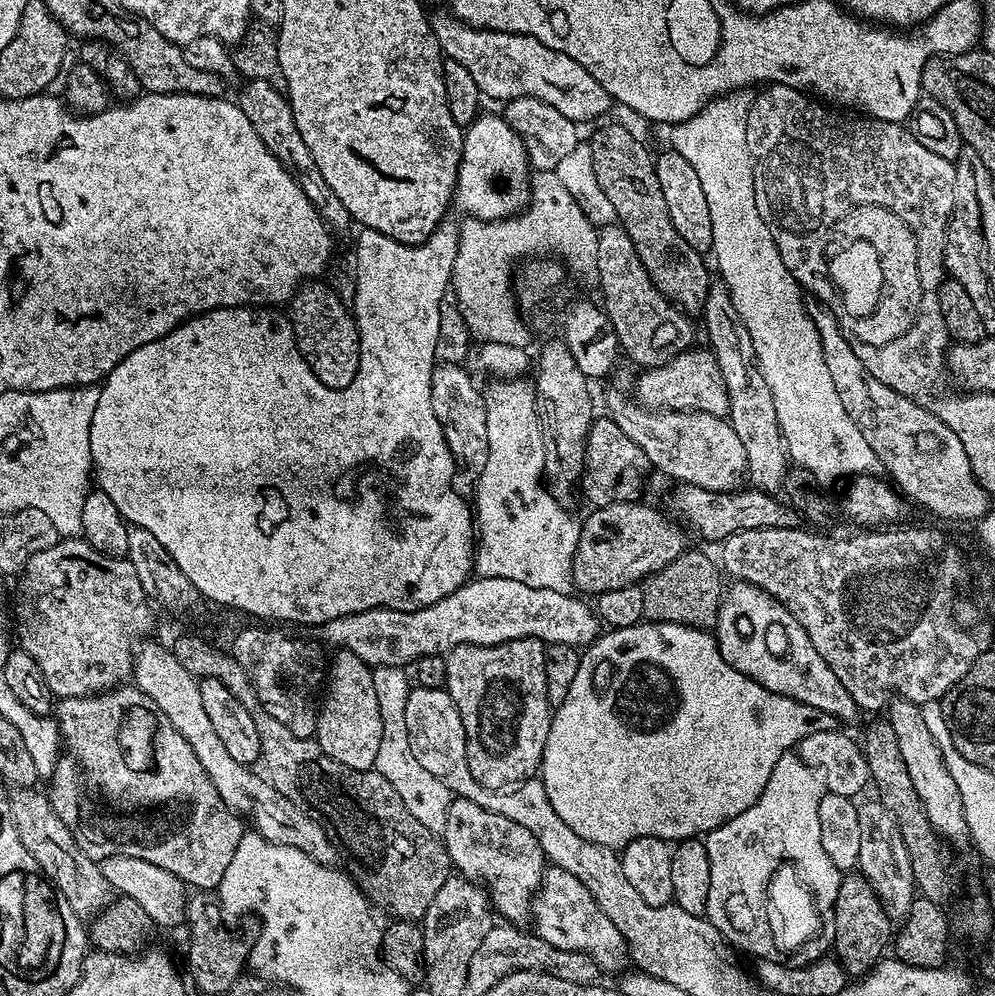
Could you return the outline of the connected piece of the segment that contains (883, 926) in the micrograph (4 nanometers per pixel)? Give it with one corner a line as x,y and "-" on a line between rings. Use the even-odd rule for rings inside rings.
848,874
840,881
838,898
834,906
834,926
836,952
844,971
849,977
859,978
885,955
884,947
889,947
894,936
893,921
888,919
888,911
880,903
878,894
865,876

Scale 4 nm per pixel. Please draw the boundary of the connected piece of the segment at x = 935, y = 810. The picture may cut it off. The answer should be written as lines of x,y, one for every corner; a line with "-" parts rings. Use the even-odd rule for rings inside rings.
896,698
891,701
886,712
886,719
894,730
894,738
898,738
898,751
906,762
906,771
914,781
918,790
918,798
922,798
922,806
930,818
933,828
944,837
949,845
968,844
968,823
962,810
962,798
958,794
958,786
954,786
954,778
950,778
948,767
944,761
938,742
926,728
926,718
921,705
912,704
908,700

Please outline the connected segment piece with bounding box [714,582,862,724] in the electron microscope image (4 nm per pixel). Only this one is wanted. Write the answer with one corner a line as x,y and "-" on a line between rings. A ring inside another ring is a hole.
736,582
733,585
729,592
727,589
723,593
714,629
722,658
726,658
734,670
746,674
774,694
794,698
823,712
831,712
843,723
845,720
852,724
861,717
860,707
850,698
846,686
838,682
838,674
834,674
834,670
826,666
826,658
814,650
800,619
790,614
781,600
775,600
769,592
756,584
-
743,620
748,623
748,636
740,633
740,623

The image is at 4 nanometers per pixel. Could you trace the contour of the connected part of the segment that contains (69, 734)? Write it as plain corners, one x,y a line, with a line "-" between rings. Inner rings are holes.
116,686
111,690
100,690
95,694
77,694
65,696
55,705
54,720
60,727
62,748
68,757
57,759
56,767
50,773
52,789
47,789
48,801
52,803
54,814
66,822
70,834
74,834
74,842
91,860
101,861
111,856
129,856
130,858
142,858
146,862
154,862
154,866
162,866
181,880
184,885
192,890
216,890
222,882
222,874
226,874
226,866
230,866
230,858
234,858
234,850
238,850
238,842
246,835
246,828
240,825
241,817
232,809
227,808
220,800
218,790
210,782
206,770
202,770
202,762
194,754
190,742
174,730
174,726
158,710
158,706
141,688
135,686

